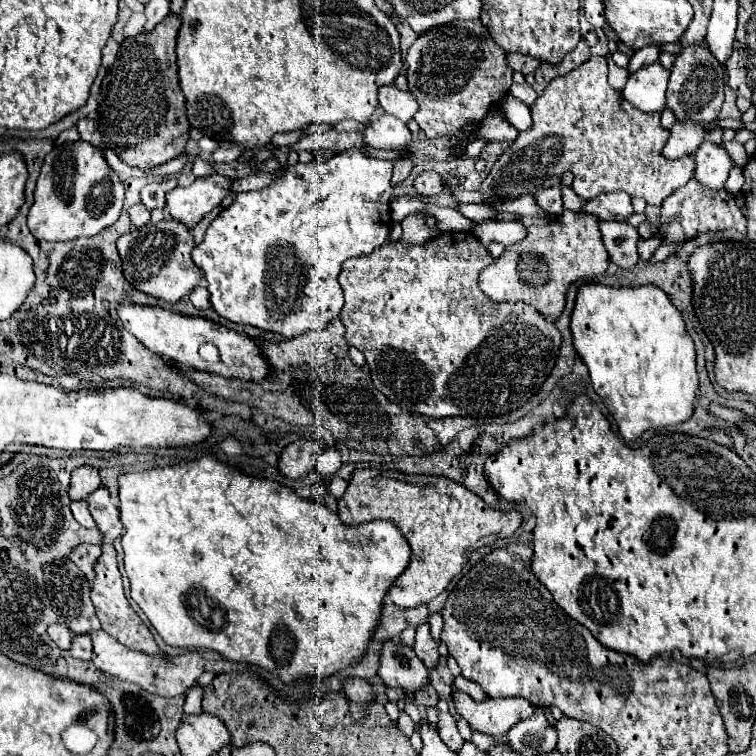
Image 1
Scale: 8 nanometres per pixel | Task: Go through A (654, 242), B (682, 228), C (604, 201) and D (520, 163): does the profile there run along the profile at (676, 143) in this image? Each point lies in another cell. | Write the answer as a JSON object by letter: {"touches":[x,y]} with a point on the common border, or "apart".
{"A":"apart","B":"apart","C":"apart","D":{"touches":[672,158]}}

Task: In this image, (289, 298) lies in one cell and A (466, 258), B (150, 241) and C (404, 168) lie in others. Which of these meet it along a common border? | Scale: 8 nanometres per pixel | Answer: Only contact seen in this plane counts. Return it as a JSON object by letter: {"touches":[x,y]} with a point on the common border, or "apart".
{"A":{"touches":[340,270]},"B":{"touches":[196,264]},"C":{"touches":[391,173]}}

